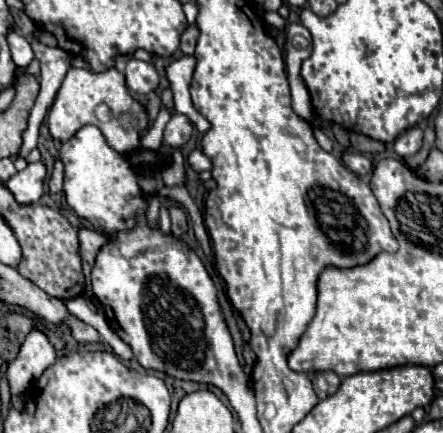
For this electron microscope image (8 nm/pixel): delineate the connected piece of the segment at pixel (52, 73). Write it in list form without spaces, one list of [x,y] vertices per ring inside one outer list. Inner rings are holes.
[[[36,36],[30,38],[32,42],[32,50],[36,60],[40,62],[40,94],[36,98],[36,104],[30,112],[28,118],[28,126],[22,132],[22,148],[18,152],[20,158],[28,156],[30,150],[36,148],[36,140],[38,140],[38,128],[46,116],[46,108],[50,108],[50,104],[54,102],[54,96],[70,68],[70,56],[60,50],[60,48],[48,48],[44,44],[38,42]]]

